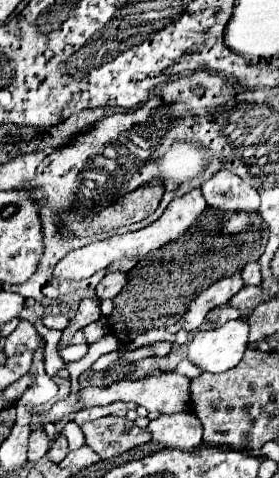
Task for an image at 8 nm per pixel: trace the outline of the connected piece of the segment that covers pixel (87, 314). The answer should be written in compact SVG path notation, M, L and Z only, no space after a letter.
M89 297L83 299L81 305L79 305L79 309L77 309L77 313L75 313L75 317L69 321L67 329L63 331L63 337L61 337L61 341L59 341L59 349L63 349L63 345L69 343L71 335L73 335L75 331L83 329L85 325L89 325L89 323L93 323L93 321L97 321L97 319L101 319L99 301L97 301L97 299L89 299Z

